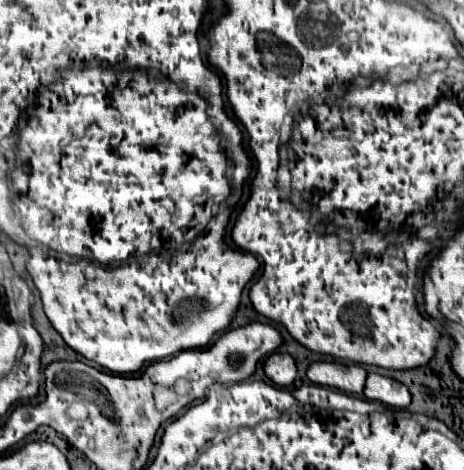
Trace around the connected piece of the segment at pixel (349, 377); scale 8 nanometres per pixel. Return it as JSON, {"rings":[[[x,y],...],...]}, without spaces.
{"rings":[[[312,362],[308,366],[308,378],[318,386],[336,388],[348,394],[362,394],[366,382],[366,370],[358,364]]]}

